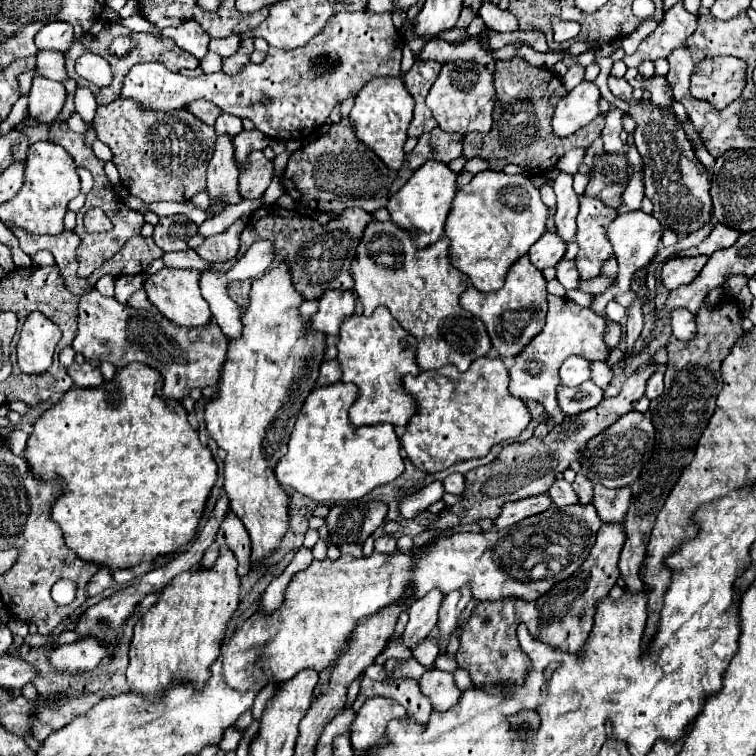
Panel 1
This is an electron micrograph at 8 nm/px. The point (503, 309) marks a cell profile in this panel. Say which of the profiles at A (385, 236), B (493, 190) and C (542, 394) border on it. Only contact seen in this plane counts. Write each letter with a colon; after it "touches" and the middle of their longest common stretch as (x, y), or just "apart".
A: touches (475, 315)
B: touches (504, 279)
C: touches (539, 331)

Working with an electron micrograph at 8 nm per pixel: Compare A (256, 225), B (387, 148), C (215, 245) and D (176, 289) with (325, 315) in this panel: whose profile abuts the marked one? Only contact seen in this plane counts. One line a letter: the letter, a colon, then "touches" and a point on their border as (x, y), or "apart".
A: touches (335, 289)
B: apart
C: apart
D: apart

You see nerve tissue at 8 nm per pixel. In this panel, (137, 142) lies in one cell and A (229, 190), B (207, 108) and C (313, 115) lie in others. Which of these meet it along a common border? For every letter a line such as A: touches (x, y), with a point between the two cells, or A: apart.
A: touches (207, 161)
B: touches (198, 118)
C: touches (148, 109)

